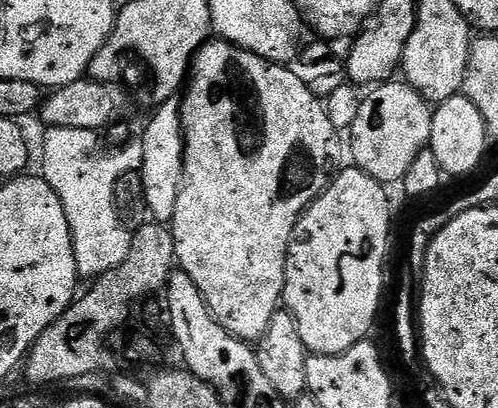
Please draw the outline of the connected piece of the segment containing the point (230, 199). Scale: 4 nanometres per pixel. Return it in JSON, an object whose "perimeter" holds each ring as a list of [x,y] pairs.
{"perimeter":[[[209,39],[192,58],[190,72],[186,77],[186,88],[180,101],[180,122],[184,128],[184,178],[178,191],[178,203],[174,203],[170,228],[179,268],[186,275],[190,275],[194,283],[198,283],[198,291],[202,291],[214,319],[218,319],[218,323],[222,323],[222,327],[226,327],[230,335],[239,337],[241,341],[259,342],[270,319],[281,308],[284,296],[284,264],[294,227],[305,209],[324,194],[325,187],[334,176],[332,160],[340,153],[340,137],[336,134],[336,125],[332,122],[331,115],[324,110],[324,105],[325,102],[312,94],[287,64],[267,61],[228,41]]]}

